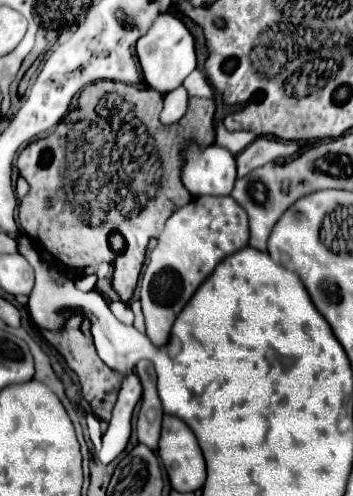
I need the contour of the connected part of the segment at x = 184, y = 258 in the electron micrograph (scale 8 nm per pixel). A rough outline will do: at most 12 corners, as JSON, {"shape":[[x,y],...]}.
{"shape":[[194,197],[164,225],[140,303],[164,345],[200,283],[248,245],[230,197]]}

